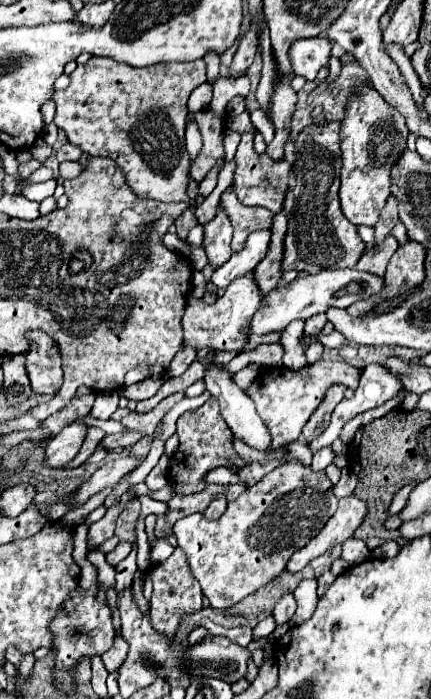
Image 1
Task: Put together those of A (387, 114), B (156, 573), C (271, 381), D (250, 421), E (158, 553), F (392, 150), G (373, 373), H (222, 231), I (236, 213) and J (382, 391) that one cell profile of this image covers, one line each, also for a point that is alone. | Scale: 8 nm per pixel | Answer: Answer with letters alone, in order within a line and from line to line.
A F
B
C
D
E
G J
H
I

